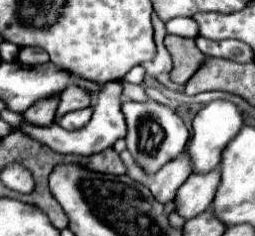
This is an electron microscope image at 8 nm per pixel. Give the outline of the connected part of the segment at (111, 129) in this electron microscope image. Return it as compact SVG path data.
M119 81L103 85L103 93L99 93L99 97L97 97L97 105L93 107L91 121L79 131L65 131L57 123L53 123L51 127L35 127L35 125L25 123L21 131L25 135L37 139L39 143L49 145L57 153L71 153L71 155L85 155L85 157L87 155L97 155L97 153L113 147L115 141L123 139L125 133L127 133L125 117L123 117L123 111L121 111L121 93L123 93L123 85Z

